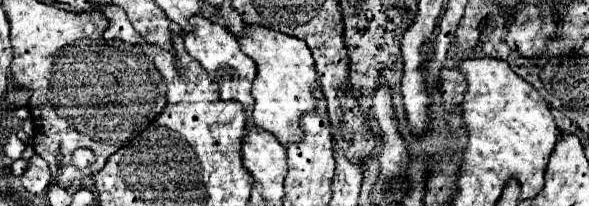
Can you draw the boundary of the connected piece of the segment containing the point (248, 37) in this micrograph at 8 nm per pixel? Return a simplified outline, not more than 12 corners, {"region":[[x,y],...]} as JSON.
{"region":[[246,25],[256,127],[300,141],[318,73],[304,41]]}

